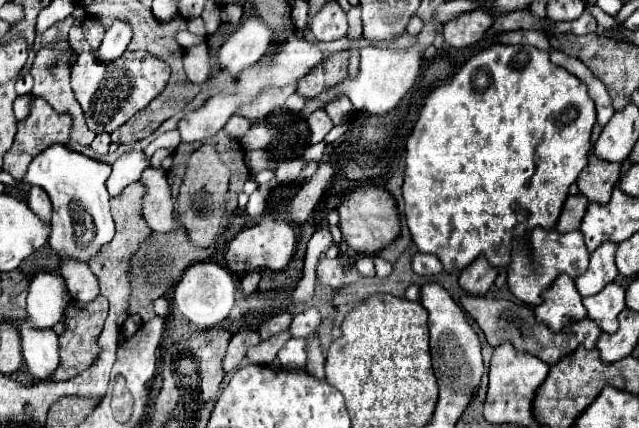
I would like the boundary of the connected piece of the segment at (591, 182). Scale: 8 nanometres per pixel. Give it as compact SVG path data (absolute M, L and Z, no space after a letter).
M590 152L588 166L580 172L576 184L580 188L580 194L584 194L590 202L606 204L610 200L614 184L618 182L618 174L620 164L600 160L594 152Z

